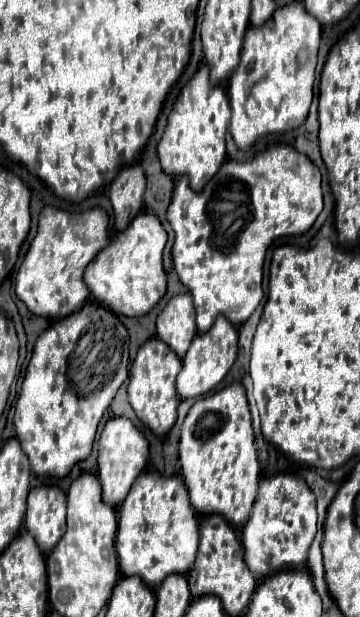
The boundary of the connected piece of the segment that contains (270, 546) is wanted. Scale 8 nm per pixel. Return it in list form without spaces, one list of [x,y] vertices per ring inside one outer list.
[[[275,475],[259,481],[259,493],[251,519],[243,529],[245,563],[251,573],[263,577],[285,567],[299,567],[307,561],[307,551],[317,533],[315,495],[299,475]]]

